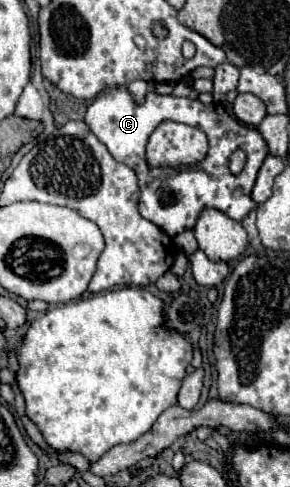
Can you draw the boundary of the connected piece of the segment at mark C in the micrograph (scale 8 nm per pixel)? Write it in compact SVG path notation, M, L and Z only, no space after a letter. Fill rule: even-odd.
M108 87L90 101L84 123L88 123L90 131L108 147L116 161L122 161L134 169L140 189L140 215L158 225L170 237L192 229L200 211L204 209L220 209L228 217L242 221L256 207L250 193L258 169L268 155L268 145L256 127L244 127L244 123L230 117L220 103L204 105L198 99L158 95L154 89L148 91L144 103L136 103L128 87ZM164 121L186 123L204 131L208 137L206 157L192 167L150 167L146 161L146 143L152 131ZM236 149L246 153L246 165L238 175L230 171L230 157Z

